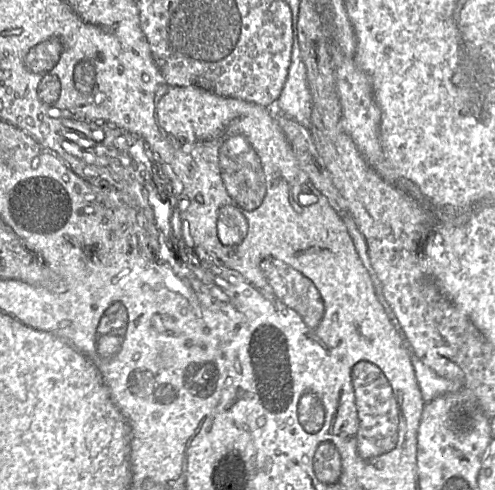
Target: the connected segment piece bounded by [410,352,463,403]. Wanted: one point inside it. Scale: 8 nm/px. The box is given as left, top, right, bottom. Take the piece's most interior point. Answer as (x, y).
(431, 385)

